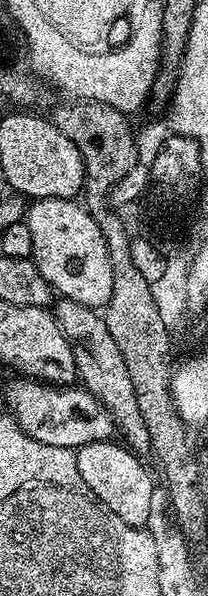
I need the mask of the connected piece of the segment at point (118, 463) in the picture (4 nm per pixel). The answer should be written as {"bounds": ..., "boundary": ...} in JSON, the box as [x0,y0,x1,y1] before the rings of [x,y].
{"bounds":[76,440,154,528],"boundary":[[[116,440],[91,442],[76,450],[78,472],[82,472],[82,480],[90,484],[90,492],[94,492],[94,496],[98,496],[102,504],[114,512],[114,516],[122,516],[126,524],[137,528],[143,527],[149,520],[150,494],[154,483],[153,476],[148,475],[147,468],[140,462],[143,461],[127,445]]]}

